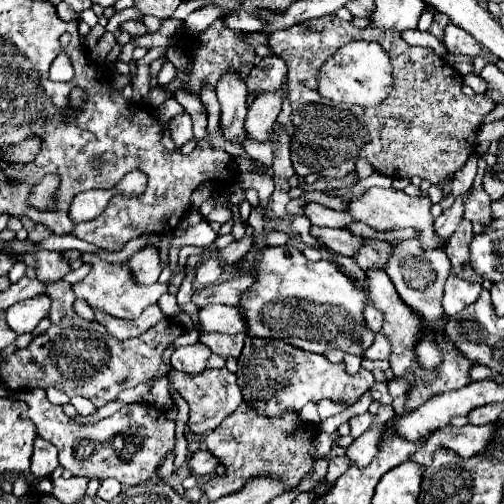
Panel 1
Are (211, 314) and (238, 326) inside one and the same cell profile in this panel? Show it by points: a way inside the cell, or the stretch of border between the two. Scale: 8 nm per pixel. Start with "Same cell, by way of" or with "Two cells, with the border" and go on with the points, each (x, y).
Same cell, by way of (224, 321)

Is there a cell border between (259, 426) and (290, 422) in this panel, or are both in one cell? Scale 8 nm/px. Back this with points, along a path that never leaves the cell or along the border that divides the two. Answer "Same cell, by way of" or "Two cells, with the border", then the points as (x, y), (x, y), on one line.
Same cell, by way of (274, 430)

